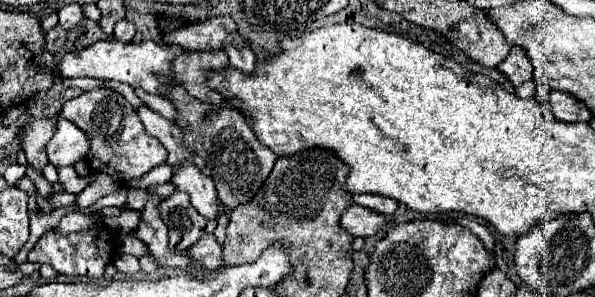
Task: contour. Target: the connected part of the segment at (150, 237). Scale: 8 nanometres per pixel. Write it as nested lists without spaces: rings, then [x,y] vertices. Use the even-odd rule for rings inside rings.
[[[148,192],[148,200],[142,212],[142,220],[136,230],[136,238],[144,240],[148,244],[148,252],[156,258],[158,266],[174,266],[174,268],[190,268],[190,274],[198,274],[200,270],[182,254],[176,254],[168,248],[168,228],[160,216],[160,204],[162,198],[154,192]]]

